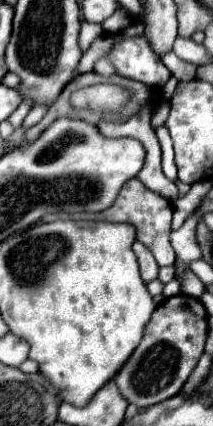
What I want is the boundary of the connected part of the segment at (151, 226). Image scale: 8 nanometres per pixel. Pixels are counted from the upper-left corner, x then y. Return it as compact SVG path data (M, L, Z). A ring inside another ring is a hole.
M131 179L121 187L121 193L117 195L115 203L109 209L105 209L101 213L87 213L87 219L101 219L101 221L135 225L137 241L141 241L145 247L151 249L151 253L155 255L155 261L159 265L173 265L175 263L175 253L173 253L173 247L169 245L171 215L173 215L173 207L167 199L163 199L161 195L145 189L137 179Z

